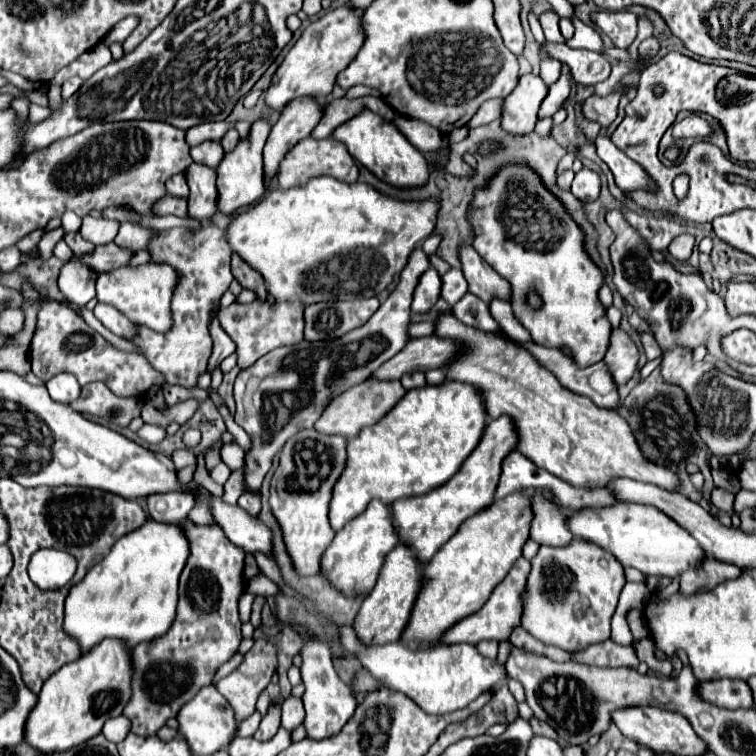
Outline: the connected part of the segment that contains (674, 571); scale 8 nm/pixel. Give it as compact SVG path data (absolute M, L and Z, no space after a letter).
M615 503L611 507L587 507L575 511L567 519L567 525L575 537L599 545L601 549L613 553L623 567L635 567L645 575L675 577L681 575L685 569L699 565L699 561L705 557L693 535L681 529L657 507L649 505Z

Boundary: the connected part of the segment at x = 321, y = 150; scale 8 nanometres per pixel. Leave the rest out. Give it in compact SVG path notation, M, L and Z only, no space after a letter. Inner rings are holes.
M307 137L303 141L299 141L287 155L285 159L281 161L281 167L279 167L279 187L281 189L291 189L295 185L303 185L307 183L311 177L317 177L317 175L329 175L329 177L335 177L339 181L345 181L345 183L355 183L357 177L359 177L359 169L353 161L353 157L349 155L347 147L341 145L339 141L335 141L333 137L327 137L327 139L313 139L313 137Z

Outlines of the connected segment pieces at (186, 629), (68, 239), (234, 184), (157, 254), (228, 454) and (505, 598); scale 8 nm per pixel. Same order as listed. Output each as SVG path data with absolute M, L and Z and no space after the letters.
M191 521L183 523L185 535L191 543L191 555L189 561L181 573L181 593L177 603L177 617L173 625L169 627L169 633L165 637L157 637L157 641L149 641L149 645L137 645L133 649L133 665L135 665L135 677L133 677L133 697L129 705L125 707L123 715L131 719L131 731L137 735L155 735L167 719L177 715L177 709L185 705L185 701L191 701L197 695L197 689L203 689L205 685L213 683L213 675L219 669L219 665L227 663L239 649L241 643L241 619L239 619L239 597L243 595L243 557L245 553L237 549L223 533L221 527L209 525L209 527L197 527Z
M67 233L63 239L73 249L75 255L85 255L85 253L91 253L95 249L95 245L91 241L85 241L79 233Z
M265 119L253 121L249 135L241 137L233 151L225 153L221 165L217 167L217 189L219 189L219 211L225 215L237 213L237 209L255 203L265 193L265 173L263 173L263 145L271 125Z
M207 225L201 229L175 227L175 229L157 231L149 239L147 251L153 263L167 263L179 275L173 291L173 301L171 301L173 329L169 329L169 333L157 333L139 325L131 343L139 347L141 355L149 361L149 365L155 371L165 375L167 383L181 385L181 387L195 387L199 375L205 373L211 347L213 347L209 335L211 309L215 307L215 303L221 299L233 281L231 267L229 267L231 249L223 239L223 231L213 225Z
M231 443L231 445L223 445L221 447L221 461L229 467L229 469L239 469L243 465L243 449L237 445L237 443Z
M519 557L513 565L513 569L509 571L509 575L495 587L495 591L491 593L489 601L473 615L457 621L451 629L447 629L441 639L439 645L457 645L457 643L469 643L469 645L477 645L479 641L485 639L495 639L495 641L507 641L509 635L513 633L513 629L517 629L521 625L521 615L523 615L523 595L527 591L527 575L529 575L531 563L523 557Z

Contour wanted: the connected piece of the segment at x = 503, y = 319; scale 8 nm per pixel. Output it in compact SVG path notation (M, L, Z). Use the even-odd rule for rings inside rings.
M491 301L489 303L489 311L493 315L493 319L499 323L499 327L515 341L531 341L527 329L523 325L519 325L519 321L513 317L511 305L507 301Z

